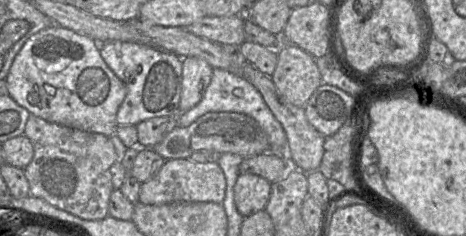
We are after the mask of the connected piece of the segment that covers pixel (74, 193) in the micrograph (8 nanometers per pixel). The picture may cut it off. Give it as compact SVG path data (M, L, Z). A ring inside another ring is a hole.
M32 114L27 120L24 135L31 141L34 148L33 159L24 168L31 196L44 199L56 208L85 220L101 220L109 215L108 204L114 190L110 168L117 161L116 151L109 137L51 123Z

